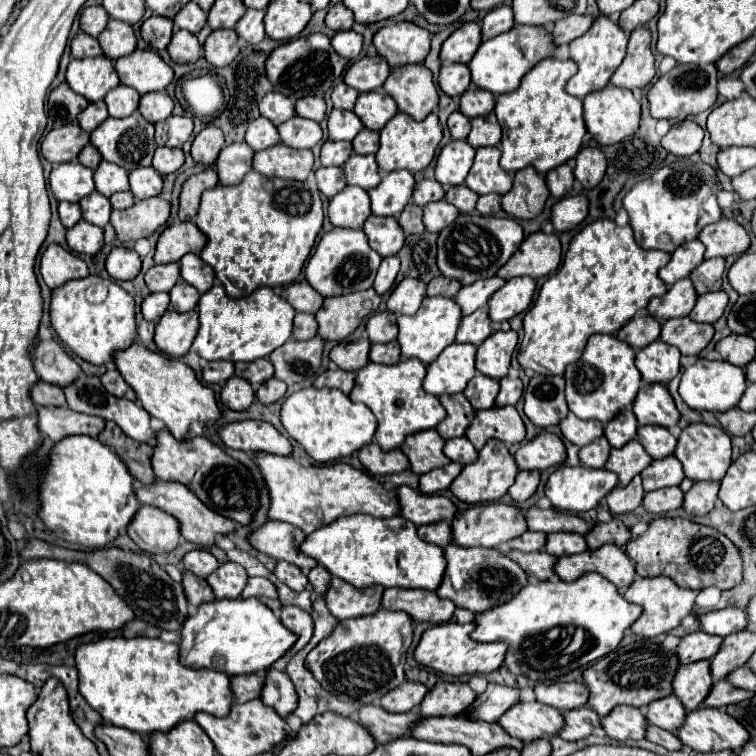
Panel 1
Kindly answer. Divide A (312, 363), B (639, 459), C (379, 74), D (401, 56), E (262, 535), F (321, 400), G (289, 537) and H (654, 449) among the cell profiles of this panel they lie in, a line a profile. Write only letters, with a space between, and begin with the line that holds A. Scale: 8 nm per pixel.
A
B
C
D
E G
F
H

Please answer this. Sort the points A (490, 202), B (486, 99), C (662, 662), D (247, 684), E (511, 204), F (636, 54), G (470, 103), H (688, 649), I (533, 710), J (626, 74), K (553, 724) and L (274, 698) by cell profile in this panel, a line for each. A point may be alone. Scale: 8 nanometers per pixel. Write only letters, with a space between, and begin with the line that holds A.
A
B G
C
D
E
F J
H
I K
L

